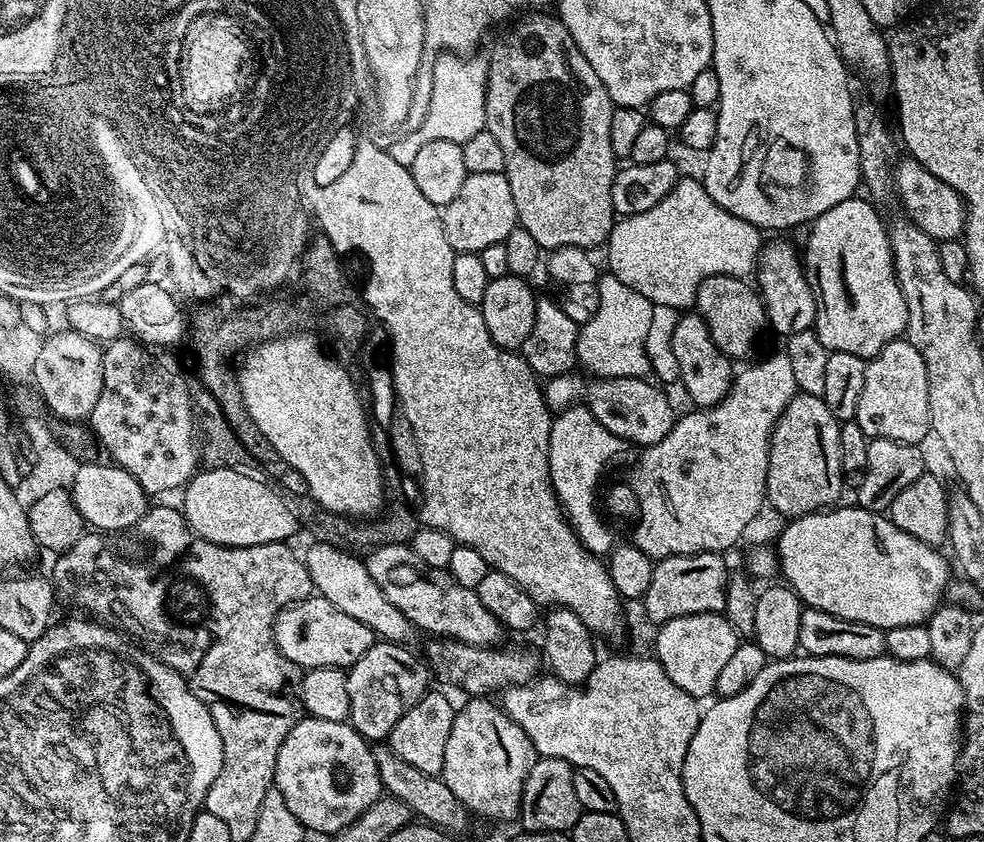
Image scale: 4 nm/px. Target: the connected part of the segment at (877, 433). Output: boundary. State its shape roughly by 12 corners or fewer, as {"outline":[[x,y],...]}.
{"outline":[[906,338],[867,361],[854,422],[919,445],[932,419],[926,362]]}

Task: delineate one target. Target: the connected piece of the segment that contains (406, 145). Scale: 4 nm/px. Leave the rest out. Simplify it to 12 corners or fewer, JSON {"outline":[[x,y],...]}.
{"outline":[[444,50],[426,122],[387,149],[411,169],[426,142],[485,131],[488,62]]}

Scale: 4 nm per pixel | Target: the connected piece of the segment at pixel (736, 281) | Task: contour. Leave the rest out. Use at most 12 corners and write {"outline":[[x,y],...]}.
{"outline":[[711,276],[695,307],[729,358],[748,356],[766,313],[739,276]]}

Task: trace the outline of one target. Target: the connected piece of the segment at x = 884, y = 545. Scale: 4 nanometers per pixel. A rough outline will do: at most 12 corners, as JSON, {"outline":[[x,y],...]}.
{"outline":[[833,507],[774,544],[801,605],[885,630],[941,607],[948,564]]}

